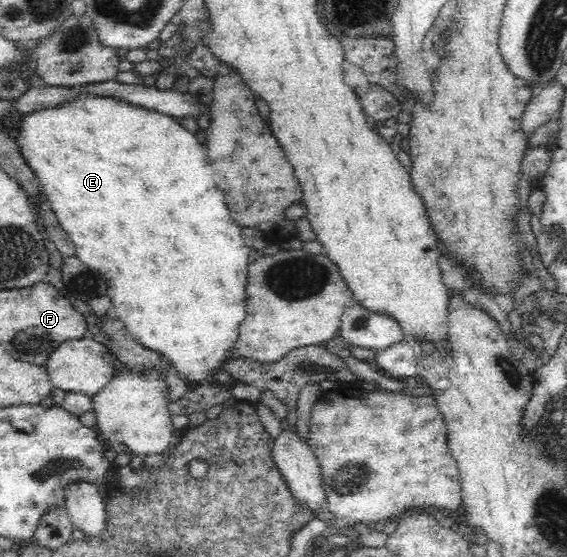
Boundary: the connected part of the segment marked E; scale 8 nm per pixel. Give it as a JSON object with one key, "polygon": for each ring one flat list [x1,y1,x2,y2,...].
{"polygon":[[80,94,72,97,72,101,64,101,55,108,40,109,40,113,32,112,22,120,22,135,18,135,17,147,22,151,25,163,32,168,40,182,44,193,48,196,51,208,57,221,64,229,69,239,75,245,75,255,91,270,99,272,105,281,105,294,111,300,111,313,118,318,126,331,136,343,146,349,164,356,176,369,176,374,182,377,191,388,205,382,215,383,214,375,224,364,232,362,232,349,239,338,239,325,247,316,247,299,244,283,248,281,248,253,251,251,242,238,242,226,235,223,230,210,215,182,215,172,209,164,204,145,200,144,192,132,172,119,172,115,161,114,156,110,140,108,128,104,128,101,116,101,115,97,94,97]]}

